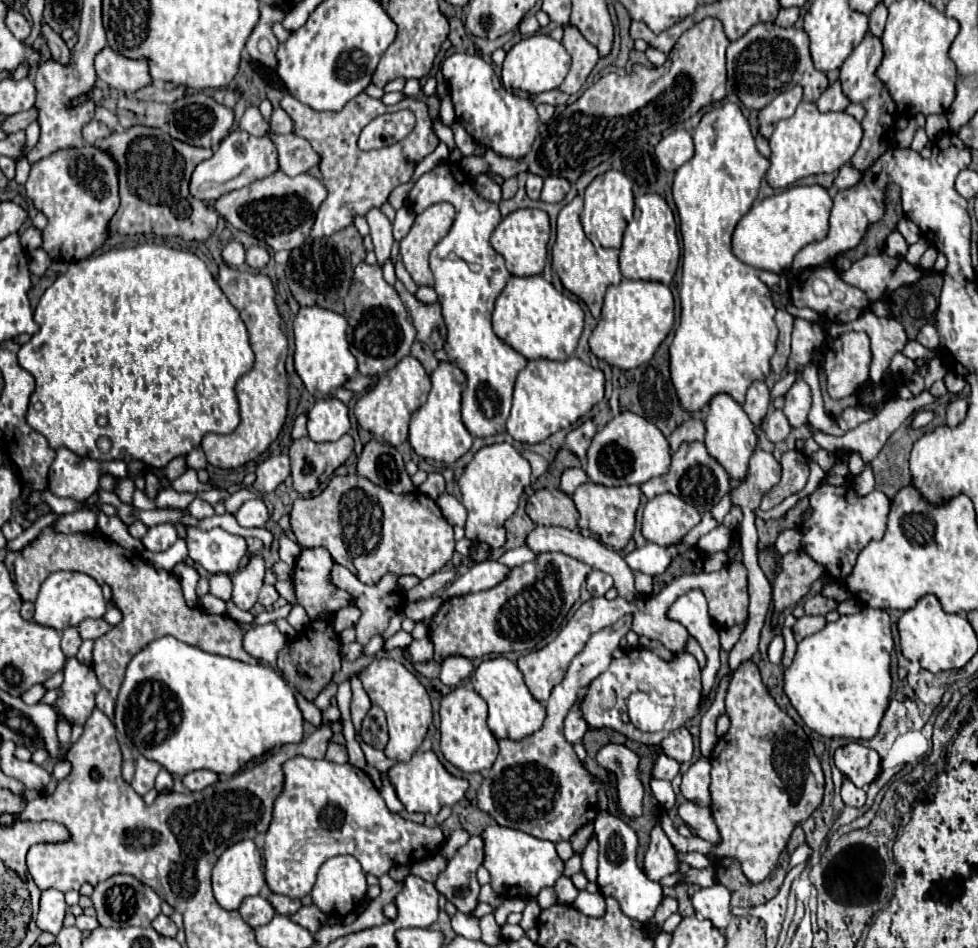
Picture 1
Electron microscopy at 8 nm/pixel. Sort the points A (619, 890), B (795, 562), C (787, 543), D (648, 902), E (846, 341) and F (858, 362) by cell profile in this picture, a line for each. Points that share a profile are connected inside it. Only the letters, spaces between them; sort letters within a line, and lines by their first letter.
A D
B
C
E F

